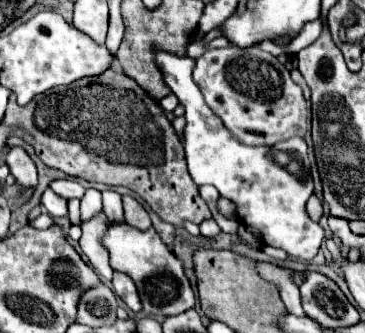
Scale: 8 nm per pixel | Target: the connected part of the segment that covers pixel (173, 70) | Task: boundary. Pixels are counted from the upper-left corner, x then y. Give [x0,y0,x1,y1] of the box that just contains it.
[154,49,324,259]

